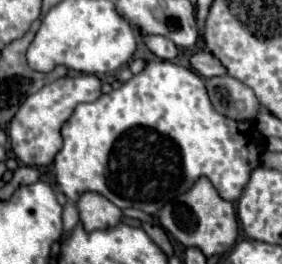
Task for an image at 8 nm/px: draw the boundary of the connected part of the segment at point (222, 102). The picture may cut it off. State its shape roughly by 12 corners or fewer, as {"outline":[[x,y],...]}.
{"outline":[[230,75],[206,81],[218,113],[254,121],[260,103],[250,87]]}

